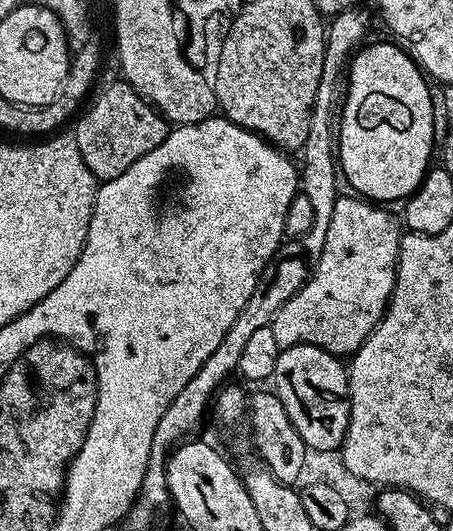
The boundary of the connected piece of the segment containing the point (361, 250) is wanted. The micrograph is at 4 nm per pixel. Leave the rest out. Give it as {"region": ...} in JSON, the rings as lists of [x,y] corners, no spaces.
{"region":[[[361,197],[338,198],[336,209],[332,209],[332,221],[328,221],[328,238],[324,240],[324,253],[320,253],[320,261],[316,265],[316,269],[310,274],[310,280],[292,298],[284,301],[284,309],[280,309],[280,313],[276,313],[276,317],[270,323],[269,327],[272,329],[272,334],[276,336],[279,348],[307,343],[308,345],[322,347],[325,351],[330,351],[333,355],[339,357],[350,357],[353,356],[355,351],[360,349],[360,345],[364,345],[367,337],[376,330],[378,322],[382,320],[382,314],[386,311],[386,306],[390,304],[390,295],[394,291],[394,278],[398,272],[398,240],[400,238],[400,230],[398,231],[397,221],[386,211],[389,210],[385,206],[375,205],[373,202]]]}

